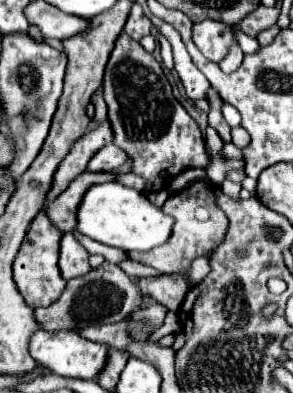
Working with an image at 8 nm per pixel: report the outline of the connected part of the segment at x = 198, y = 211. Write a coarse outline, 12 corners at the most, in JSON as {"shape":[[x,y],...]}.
{"shape":[[193,182],[163,212],[169,240],[129,260],[183,272],[223,240],[227,216],[211,186]]}

